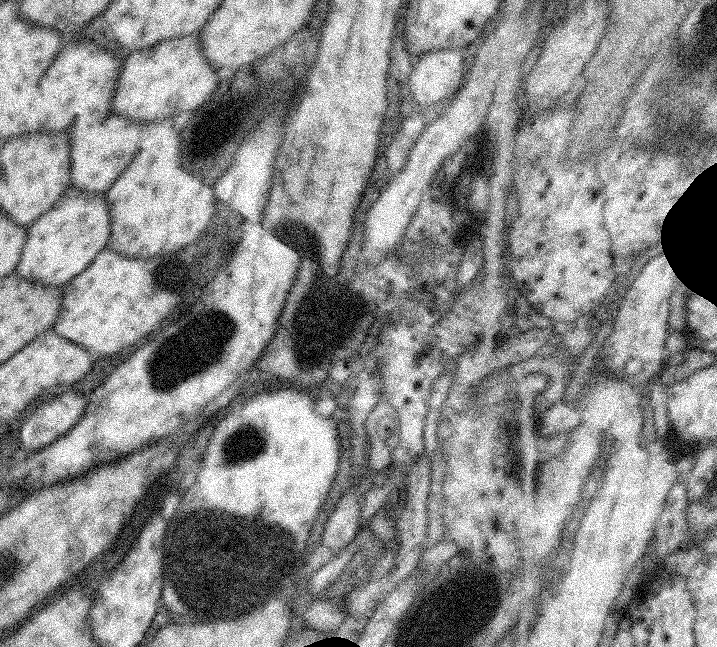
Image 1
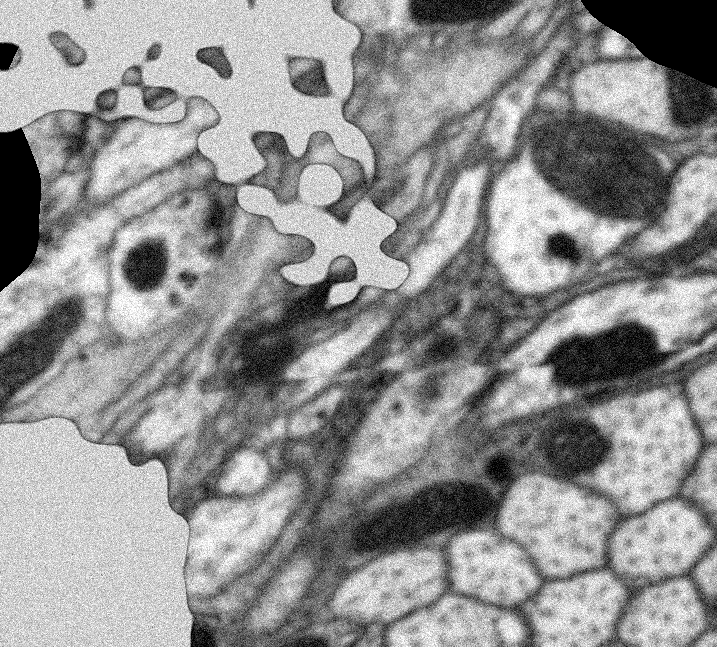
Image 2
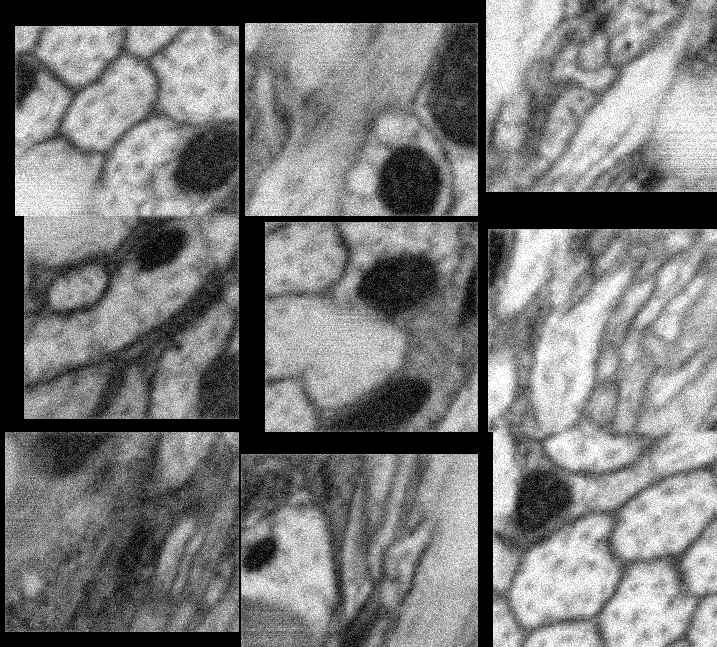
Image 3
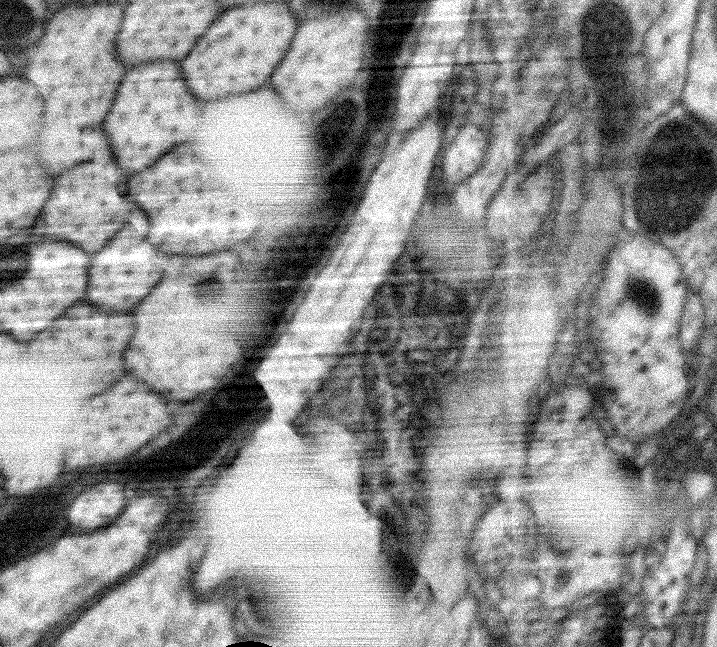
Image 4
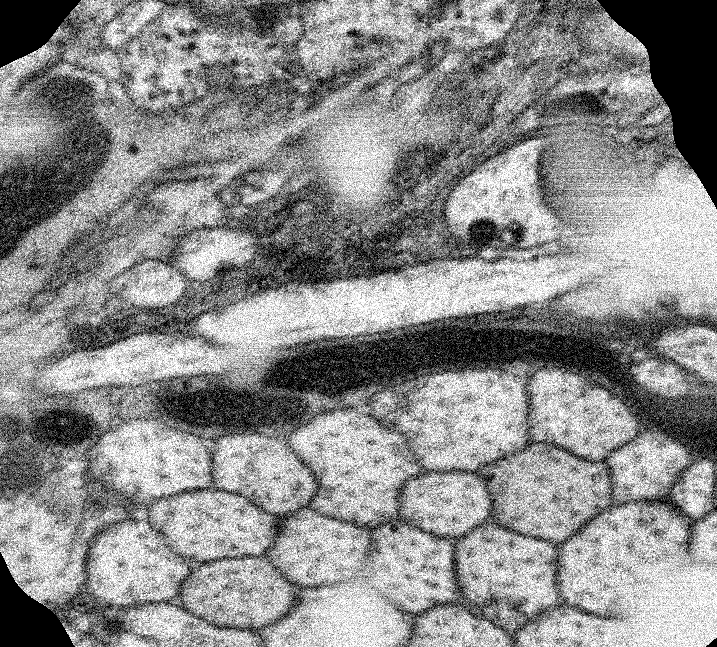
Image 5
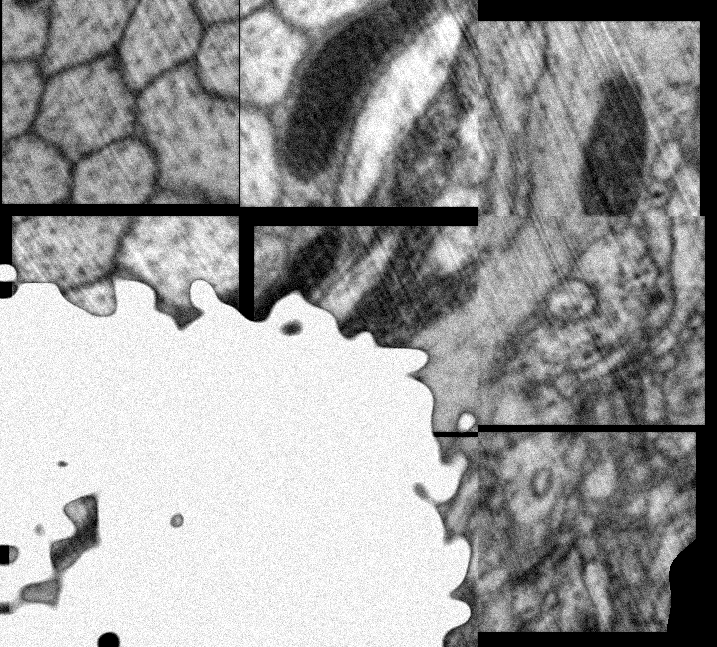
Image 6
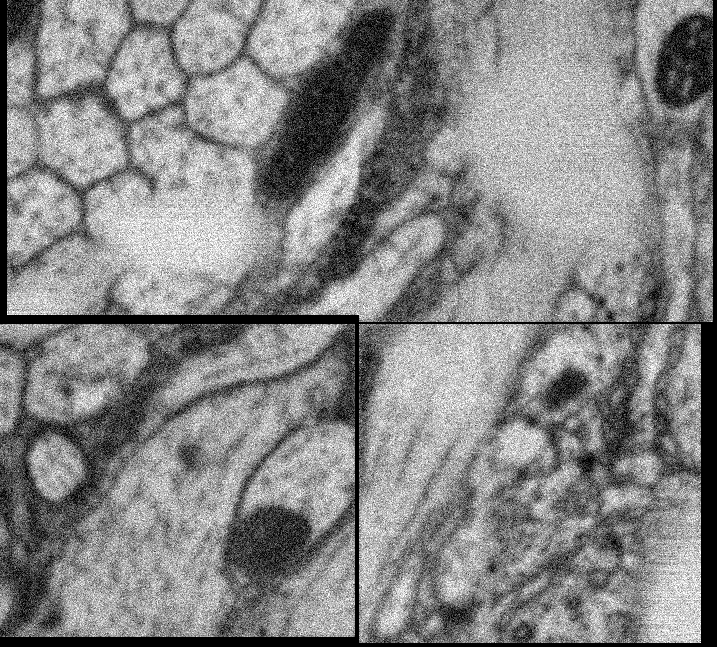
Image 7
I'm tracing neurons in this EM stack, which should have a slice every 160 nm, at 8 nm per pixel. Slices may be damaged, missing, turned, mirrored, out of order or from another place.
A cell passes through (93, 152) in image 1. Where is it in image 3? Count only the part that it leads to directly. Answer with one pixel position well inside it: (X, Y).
(650, 610)

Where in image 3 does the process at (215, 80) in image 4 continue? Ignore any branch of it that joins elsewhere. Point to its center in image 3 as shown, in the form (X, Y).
(279, 337)

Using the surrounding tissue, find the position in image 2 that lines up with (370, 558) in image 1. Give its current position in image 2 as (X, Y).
(491, 96)

